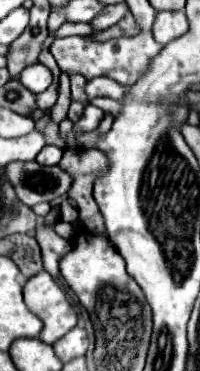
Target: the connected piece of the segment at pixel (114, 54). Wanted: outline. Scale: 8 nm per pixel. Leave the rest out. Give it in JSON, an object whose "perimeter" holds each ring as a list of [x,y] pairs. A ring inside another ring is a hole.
{"perimeter":[[[140,31],[136,37],[120,37],[120,39],[112,39],[108,43],[98,43],[98,41],[90,41],[88,37],[64,37],[64,39],[56,39],[50,47],[50,53],[54,55],[58,67],[62,71],[70,73],[82,73],[86,79],[94,79],[94,77],[110,77],[114,81],[118,81],[120,85],[132,85],[136,83],[138,75],[148,67],[150,59],[154,55],[158,55],[162,49],[160,43],[154,41],[152,33],[144,33]]]}

